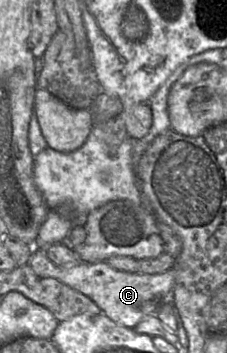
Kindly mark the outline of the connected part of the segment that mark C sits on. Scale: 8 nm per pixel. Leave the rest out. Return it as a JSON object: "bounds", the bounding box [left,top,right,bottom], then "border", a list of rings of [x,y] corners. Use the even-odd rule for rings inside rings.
{"bounds":[27,248,174,328],"border":[[[35,248],[27,262],[43,278],[55,278],[72,289],[89,297],[103,314],[114,322],[134,328],[146,315],[155,314],[164,301],[171,301],[174,287],[173,267],[159,274],[130,273],[113,268],[107,262],[81,262],[71,267],[57,266],[50,261],[43,249]]]}

